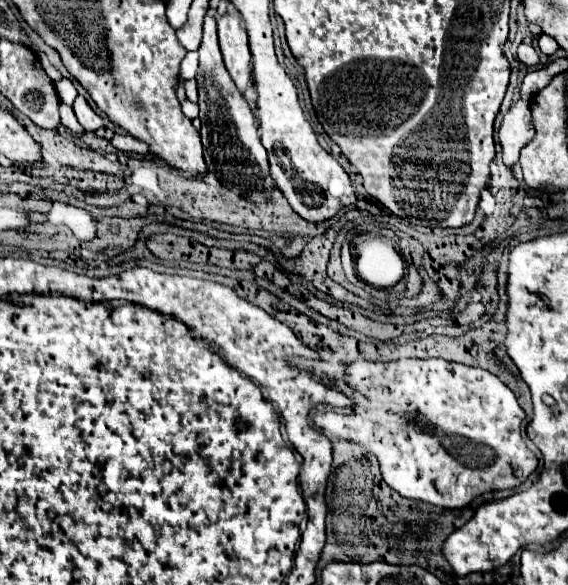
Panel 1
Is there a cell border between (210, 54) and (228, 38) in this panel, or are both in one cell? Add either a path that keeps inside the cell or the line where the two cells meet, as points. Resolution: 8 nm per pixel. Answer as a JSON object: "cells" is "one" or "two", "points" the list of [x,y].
{"cells":"two","points":[[216,17],[218,41],[225,66],[235,86],[245,94]]}

